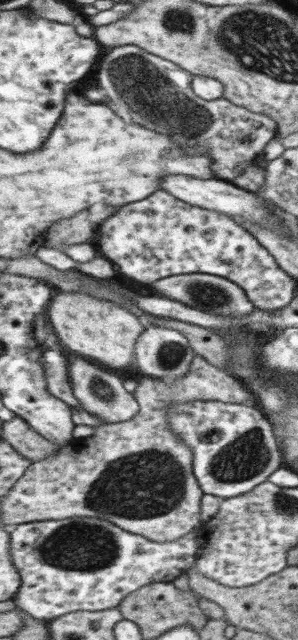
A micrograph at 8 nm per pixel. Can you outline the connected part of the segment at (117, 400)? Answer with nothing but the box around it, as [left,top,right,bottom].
[70,355,141,424]

